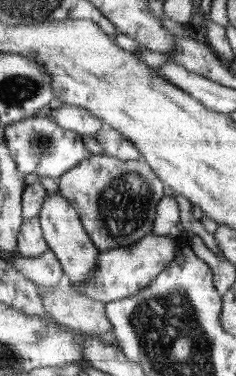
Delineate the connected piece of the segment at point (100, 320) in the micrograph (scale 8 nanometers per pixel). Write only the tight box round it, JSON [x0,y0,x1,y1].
[38,285,112,333]

